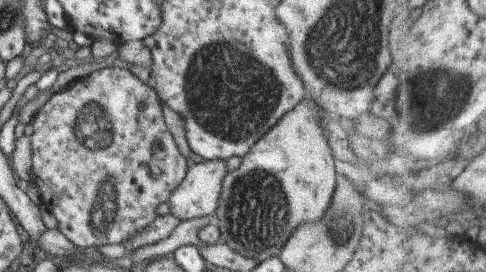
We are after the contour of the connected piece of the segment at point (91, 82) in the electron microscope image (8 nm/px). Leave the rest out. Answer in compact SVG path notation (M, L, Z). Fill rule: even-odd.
M117 63L112 64L110 67L104 67L102 69L94 70L86 77L79 77L74 84L69 85L68 87L61 89L58 92L52 93L51 96L49 96L46 100L46 102L40 106L40 108L35 112L35 114L32 116L32 119L30 120L30 124L33 128L33 132L30 135L30 149L32 150L31 153L31 166L30 166L30 174L32 176L31 182L37 186L39 192L40 192L40 200L42 204L53 214L55 217L55 220L58 224L58 231L63 234L65 238L67 238L68 241L71 241L76 247L82 248L99 248L99 246L103 246L103 244L109 244L109 243L123 243L124 241L129 241L132 237L136 235L136 233L141 233L144 231L149 225L152 224L152 222L157 218L157 215L155 214L155 209L161 202L166 202L169 198L169 195L172 193L172 190L183 180L183 177L185 176L187 168L187 160L179 153L179 150L176 149L175 143L173 142L173 139L171 138L171 135L169 134L169 131L167 131L167 128L165 127L165 124L163 123L163 118L161 117L161 108L160 108L160 102L159 98L157 97L157 94L155 90L153 89L151 83L148 84L142 84L140 80L137 79L128 70L128 66L119 65ZM123 200L127 202L125 204L125 220L119 224L119 222L113 222L113 216L117 216L117 206L123 206ZM91 206L107 206L107 212L111 214L109 216L109 220L107 220L107 216L103 214L103 210L99 210L99 208L91 208ZM89 208L91 208L91 214L95 214L99 220L101 220L101 224L89 224L89 218L87 218L87 212L89 212Z

